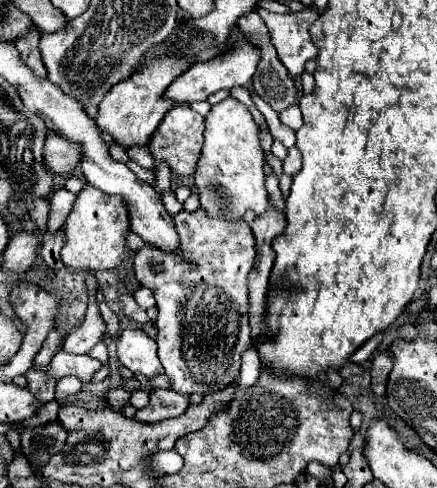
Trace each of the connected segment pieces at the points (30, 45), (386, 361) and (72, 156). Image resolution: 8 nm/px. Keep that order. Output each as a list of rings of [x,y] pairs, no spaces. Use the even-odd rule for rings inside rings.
[[[34,28],[30,30],[26,36],[18,38],[16,40],[16,48],[24,60],[24,64],[28,68],[32,68],[34,76],[36,78],[46,78],[46,68],[42,64],[42,56],[40,56],[40,48],[38,48],[38,42],[40,42],[40,30]]]
[[[378,354],[372,360],[372,392],[376,396],[384,396],[384,392],[386,392],[386,380],[388,380],[390,370],[392,370],[390,356]]]
[[[48,134],[46,146],[44,146],[44,158],[46,166],[60,176],[70,176],[76,164],[80,162],[80,144],[72,144],[70,140],[64,140],[64,136]]]

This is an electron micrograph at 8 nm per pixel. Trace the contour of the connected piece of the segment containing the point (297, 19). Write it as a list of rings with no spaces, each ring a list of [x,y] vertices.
[[[260,8],[258,14],[266,22],[272,44],[288,74],[292,78],[300,76],[304,72],[306,60],[318,56],[318,48],[310,38],[310,26],[318,20],[318,12],[314,8],[304,8],[300,12],[282,16]]]

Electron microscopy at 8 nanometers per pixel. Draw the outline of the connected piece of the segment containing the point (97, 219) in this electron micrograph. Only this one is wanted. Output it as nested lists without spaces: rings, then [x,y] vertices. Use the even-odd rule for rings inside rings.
[[[96,186],[86,188],[76,196],[74,208],[66,220],[66,244],[62,248],[62,262],[70,268],[118,268],[130,258],[126,236],[130,232],[128,210],[122,196],[110,196]]]

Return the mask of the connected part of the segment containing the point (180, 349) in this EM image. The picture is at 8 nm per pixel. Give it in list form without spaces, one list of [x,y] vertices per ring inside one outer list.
[[[202,208],[196,212],[180,212],[174,218],[174,224],[184,252],[172,256],[146,244],[134,254],[134,268],[138,282],[150,288],[158,302],[158,350],[172,388],[180,394],[206,396],[226,388],[232,380],[236,380],[242,352],[252,346],[248,326],[248,274],[256,258],[254,234],[246,222],[230,224],[222,218],[208,216]]]

